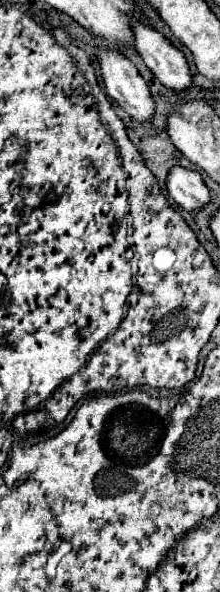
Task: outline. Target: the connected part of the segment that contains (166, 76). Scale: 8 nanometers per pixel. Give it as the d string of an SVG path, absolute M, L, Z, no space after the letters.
M133 22L131 28L135 38L135 50L141 54L145 66L155 74L155 78L163 86L177 92L189 88L191 74L185 54L149 26Z

